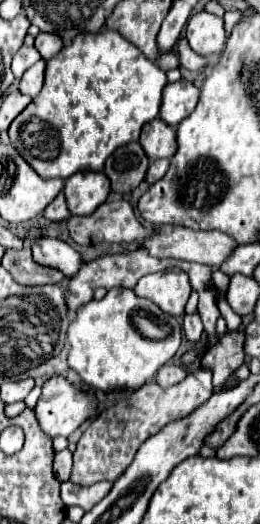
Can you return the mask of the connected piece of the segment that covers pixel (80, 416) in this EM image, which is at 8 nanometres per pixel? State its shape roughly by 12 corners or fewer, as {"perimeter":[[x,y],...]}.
{"perimeter":[[56,375],[34,411],[48,437],[68,437],[94,415],[92,391]]}

